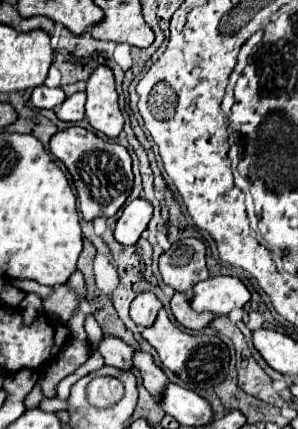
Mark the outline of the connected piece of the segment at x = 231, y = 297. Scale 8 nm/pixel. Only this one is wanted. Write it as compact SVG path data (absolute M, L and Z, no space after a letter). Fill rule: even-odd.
M215 276L195 284L191 308L195 312L213 312L217 316L225 316L233 308L243 308L249 298L249 290L239 278Z

